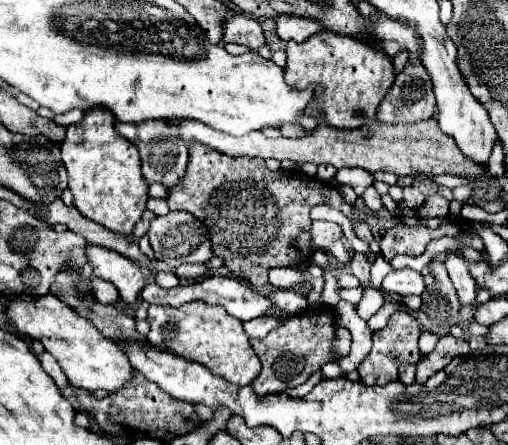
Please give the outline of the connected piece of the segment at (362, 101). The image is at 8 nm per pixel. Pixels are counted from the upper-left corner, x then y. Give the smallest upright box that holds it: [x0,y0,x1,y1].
[285,31,395,129]

